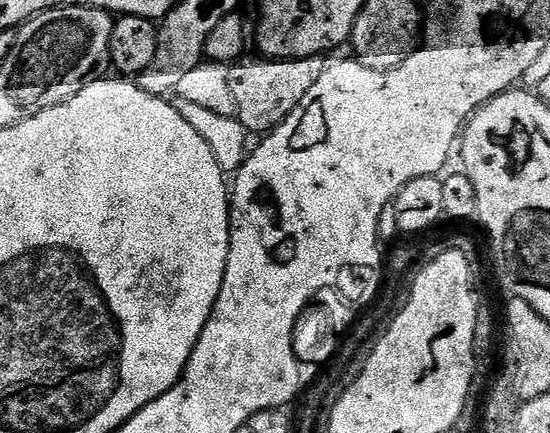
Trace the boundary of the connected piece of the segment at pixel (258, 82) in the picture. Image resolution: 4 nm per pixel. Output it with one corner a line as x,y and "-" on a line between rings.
265,56
243,57
229,67
228,84
236,96
236,119
251,135
265,136
277,128
304,100
308,88
320,80
328,62
325,57
267,58

